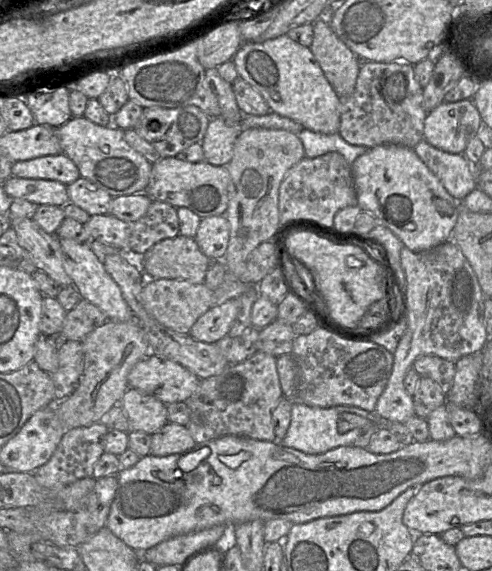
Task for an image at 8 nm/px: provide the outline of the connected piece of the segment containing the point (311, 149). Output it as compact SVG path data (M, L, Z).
M303 129L297 134L303 143L305 156L313 159L329 152L341 154L352 165L353 162L368 148L347 143L339 133L323 134L309 129Z

